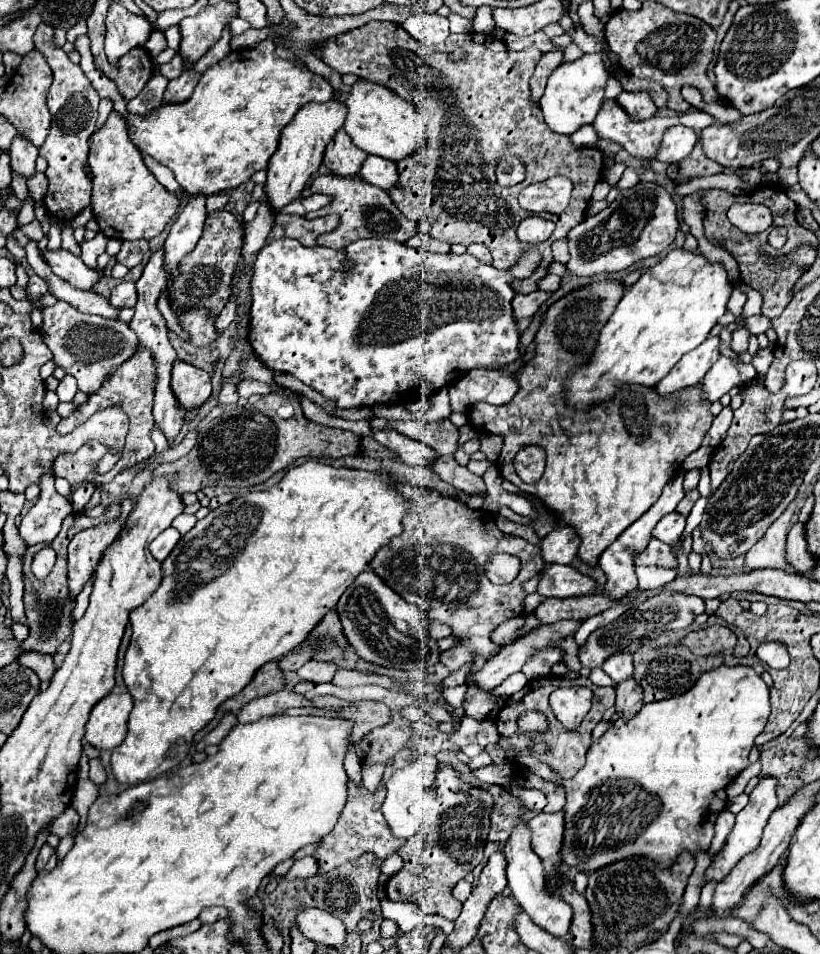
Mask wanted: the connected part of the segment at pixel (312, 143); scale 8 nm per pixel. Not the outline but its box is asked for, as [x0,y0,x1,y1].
[264,91,346,211]

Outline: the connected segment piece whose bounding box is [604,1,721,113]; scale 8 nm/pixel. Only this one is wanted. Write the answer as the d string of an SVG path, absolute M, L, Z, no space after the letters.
M644 1L640 11L620 9L612 13L610 21L606 23L604 37L610 49L620 55L620 65L630 75L638 79L652 79L668 91L670 109L680 113L686 113L690 109L690 103L686 103L680 95L682 85L698 87L706 103L721 100L714 85L706 77L706 69L714 59L714 41L716 41L716 31L708 23L692 15L676 13L664 7L662 3Z

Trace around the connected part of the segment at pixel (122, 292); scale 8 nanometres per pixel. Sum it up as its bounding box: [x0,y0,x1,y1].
[110,281,136,307]

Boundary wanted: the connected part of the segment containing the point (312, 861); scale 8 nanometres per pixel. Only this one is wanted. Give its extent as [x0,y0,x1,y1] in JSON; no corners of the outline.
[286,857,318,877]

